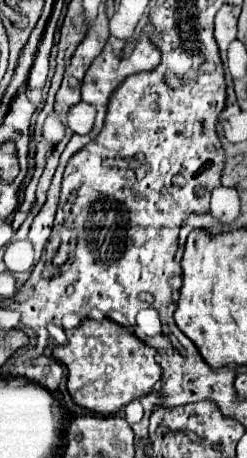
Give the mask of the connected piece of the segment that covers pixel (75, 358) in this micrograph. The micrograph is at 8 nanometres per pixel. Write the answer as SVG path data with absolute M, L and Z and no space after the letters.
M109 318L81 320L81 324L77 328L67 330L67 344L57 346L53 350L53 358L67 368L67 390L73 396L73 402L91 412L103 414L103 416L117 414L125 404L129 404L131 400L141 398L153 390L153 384L161 378L161 366L155 362L155 356L157 356L155 348L151 348L143 340L139 340L135 336L135 332L129 330L127 326L121 326Z

